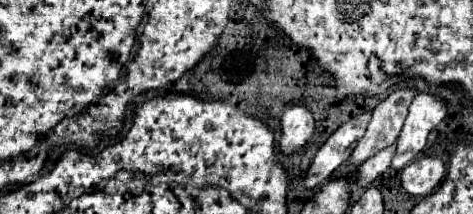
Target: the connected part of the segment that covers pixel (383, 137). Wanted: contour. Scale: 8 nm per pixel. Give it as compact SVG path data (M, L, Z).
M399 87L395 93L391 93L385 101L381 101L375 107L367 133L363 135L363 139L351 155L355 165L361 165L365 159L373 157L375 151L391 145L397 139L413 97L415 87Z

